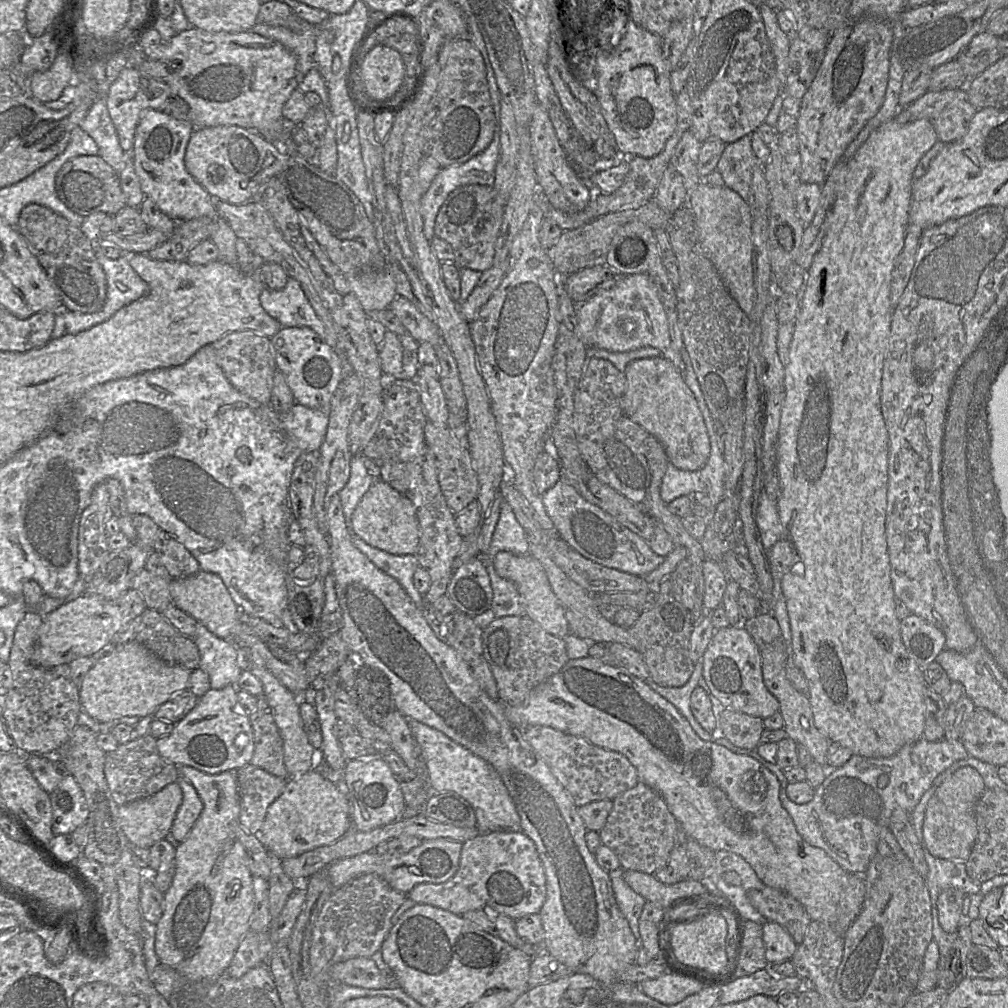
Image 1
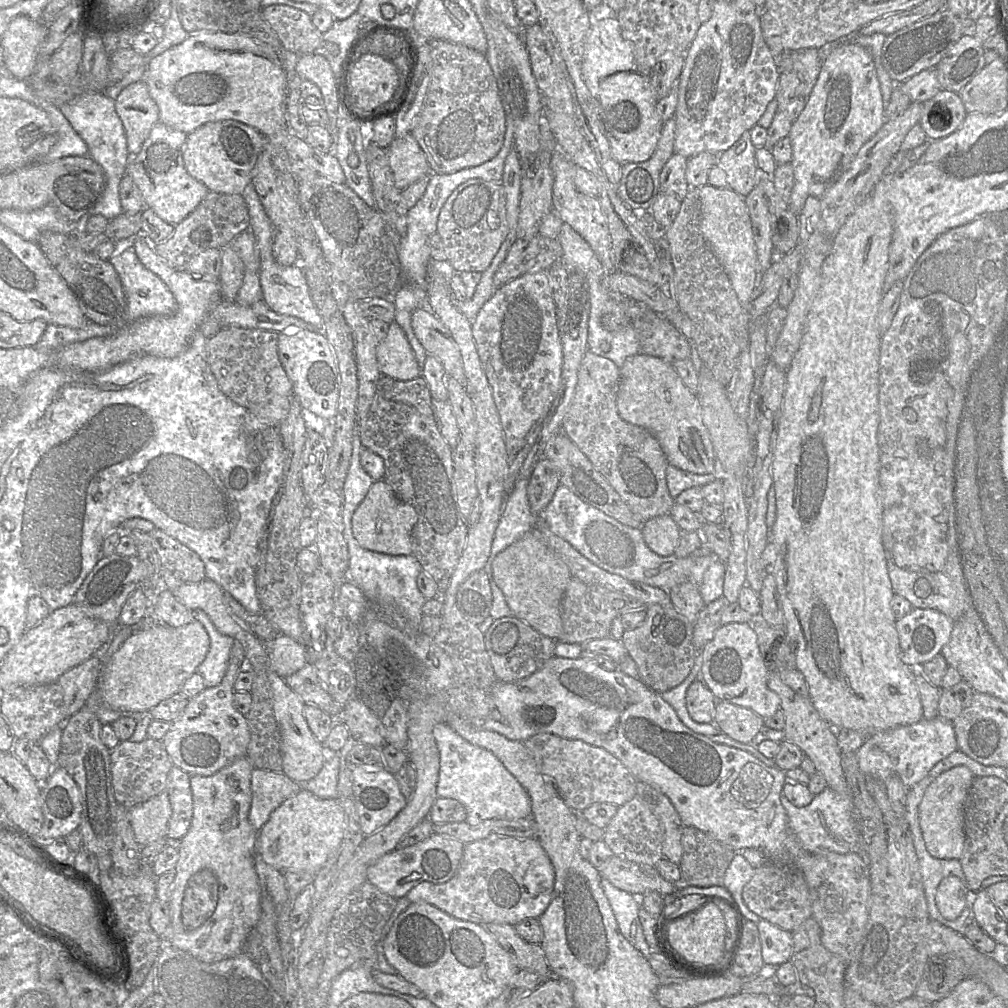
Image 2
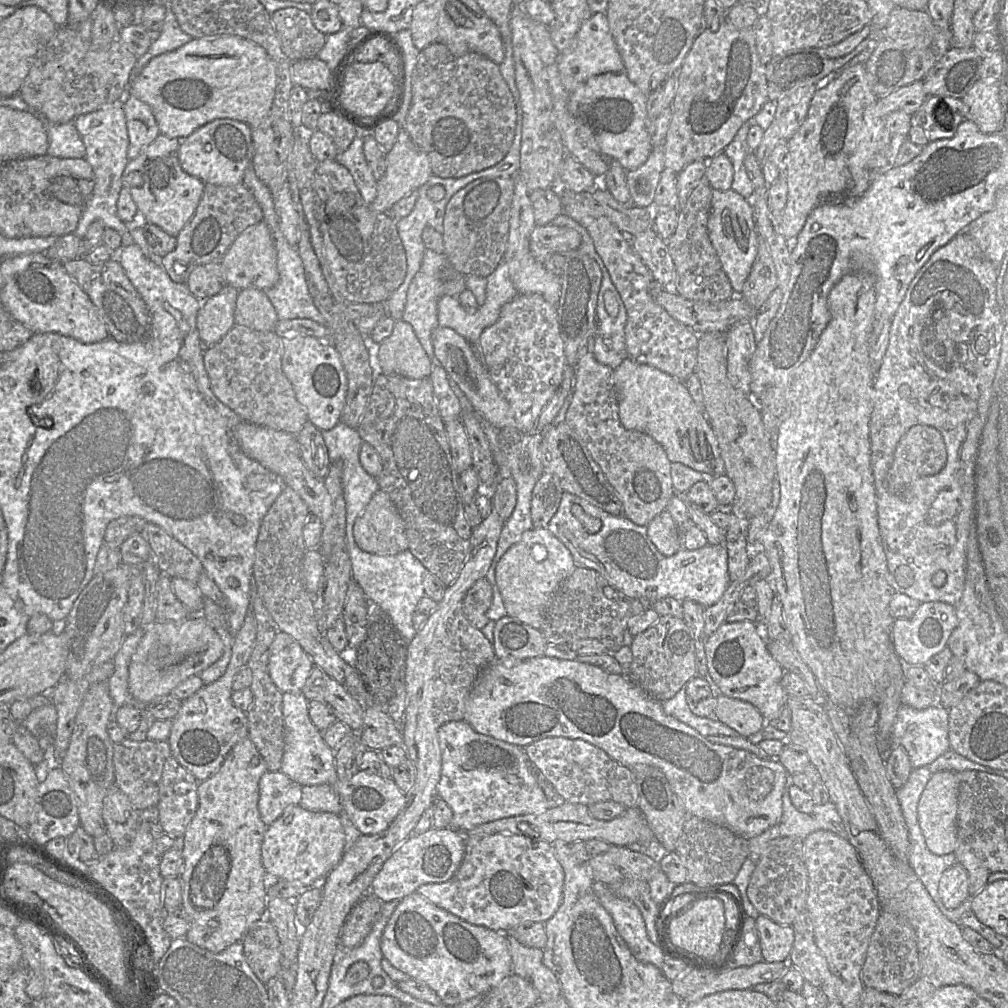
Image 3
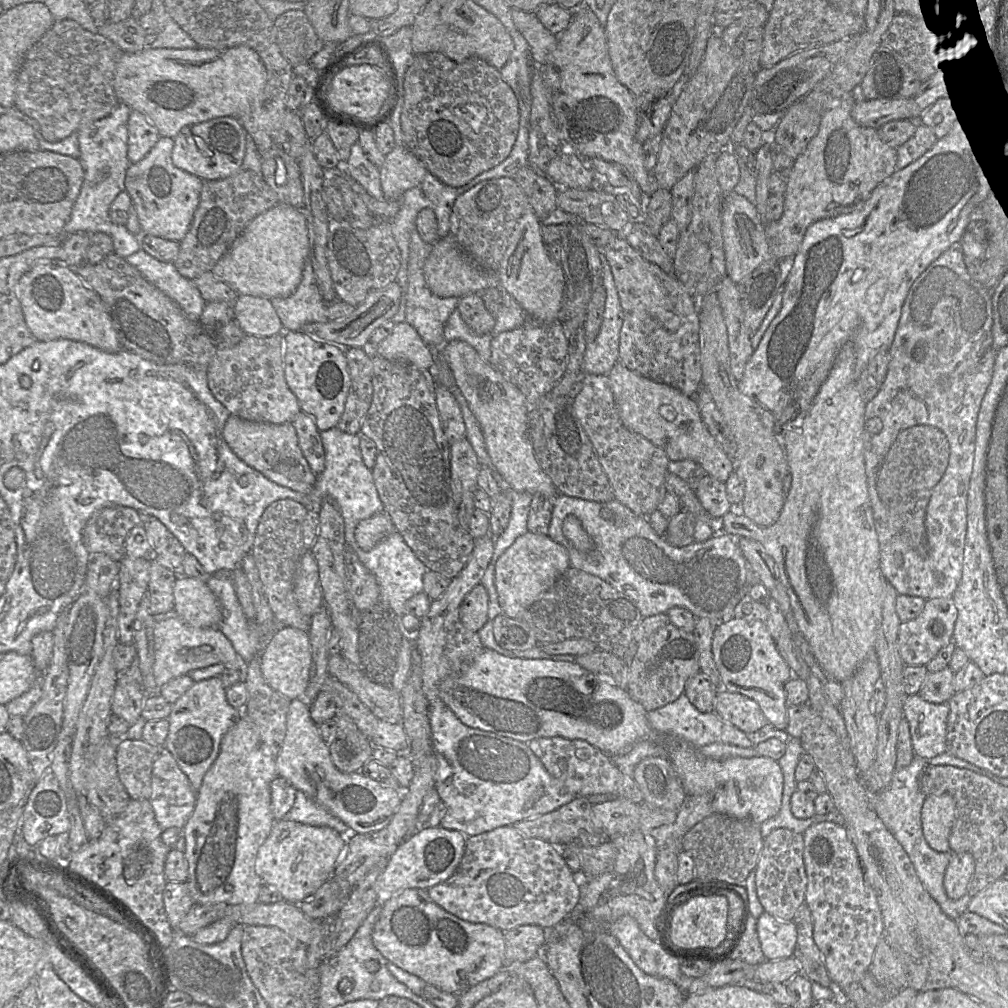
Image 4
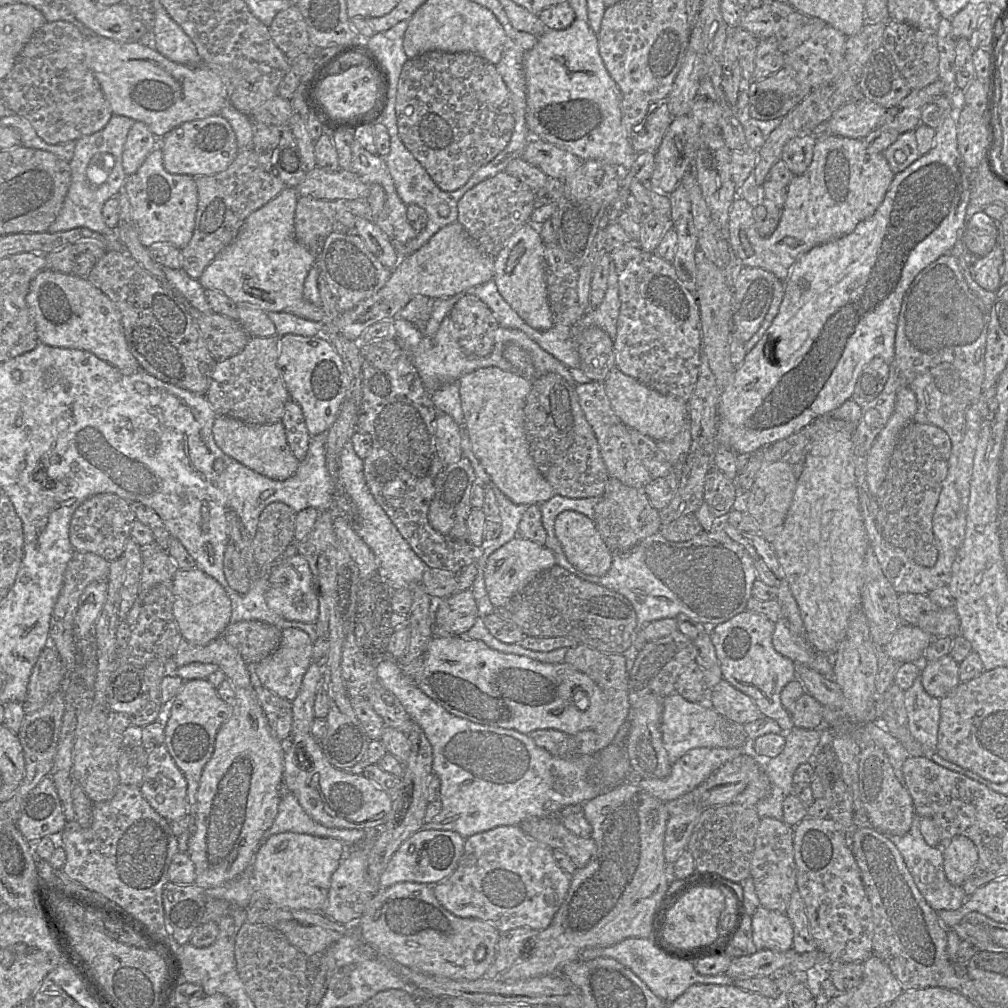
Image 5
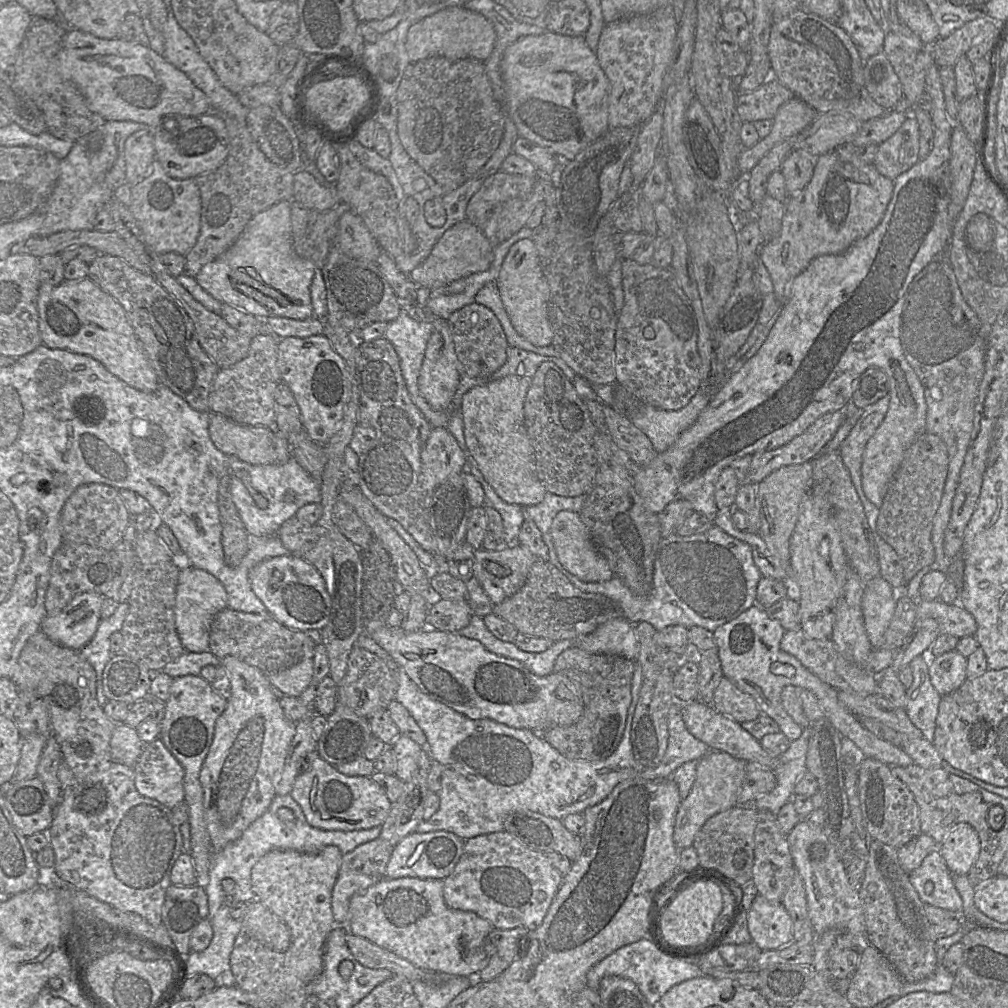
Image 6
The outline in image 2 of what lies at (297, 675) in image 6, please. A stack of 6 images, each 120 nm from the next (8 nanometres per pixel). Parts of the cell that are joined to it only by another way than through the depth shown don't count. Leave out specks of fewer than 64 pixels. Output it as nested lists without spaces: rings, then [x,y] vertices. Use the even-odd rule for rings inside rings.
[[[278,634],[266,644],[271,668],[283,679],[308,663],[305,648],[285,634]]]

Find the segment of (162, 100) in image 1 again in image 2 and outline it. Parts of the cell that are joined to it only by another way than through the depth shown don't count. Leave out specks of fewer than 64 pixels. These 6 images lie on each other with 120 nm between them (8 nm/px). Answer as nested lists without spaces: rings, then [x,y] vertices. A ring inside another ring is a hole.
[[[144,80],[126,86],[115,99],[115,110],[125,130],[130,155],[141,151],[152,127],[159,122],[159,109]]]

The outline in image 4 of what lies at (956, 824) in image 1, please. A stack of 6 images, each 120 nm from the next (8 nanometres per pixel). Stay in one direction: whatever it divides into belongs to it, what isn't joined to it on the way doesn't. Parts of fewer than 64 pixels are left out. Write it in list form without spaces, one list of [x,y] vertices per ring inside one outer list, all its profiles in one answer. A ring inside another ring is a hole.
[[[947,793],[930,795],[924,800],[921,823],[924,838],[937,852],[948,852],[949,836],[956,816],[954,798]]]

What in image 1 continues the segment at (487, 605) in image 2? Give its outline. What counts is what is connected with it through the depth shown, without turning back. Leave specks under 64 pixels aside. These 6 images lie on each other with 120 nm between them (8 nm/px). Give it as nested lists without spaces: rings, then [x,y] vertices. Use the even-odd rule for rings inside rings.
[[[473,558],[454,570],[446,595],[456,610],[471,618],[491,608],[490,576],[480,558]]]

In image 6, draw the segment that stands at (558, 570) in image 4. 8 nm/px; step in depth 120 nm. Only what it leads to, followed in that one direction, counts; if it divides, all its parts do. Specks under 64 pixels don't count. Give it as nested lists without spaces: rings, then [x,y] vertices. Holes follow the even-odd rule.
[[[517,543],[493,551],[479,548],[474,551],[473,576],[495,605],[520,590],[532,565],[539,560]]]

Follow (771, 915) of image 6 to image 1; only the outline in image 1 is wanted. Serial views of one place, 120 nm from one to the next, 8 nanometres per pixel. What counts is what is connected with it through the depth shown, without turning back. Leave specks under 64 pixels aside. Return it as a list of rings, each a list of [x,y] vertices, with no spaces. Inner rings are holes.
[[[767,921],[762,925],[765,956],[769,963],[791,960],[797,944],[780,924]]]

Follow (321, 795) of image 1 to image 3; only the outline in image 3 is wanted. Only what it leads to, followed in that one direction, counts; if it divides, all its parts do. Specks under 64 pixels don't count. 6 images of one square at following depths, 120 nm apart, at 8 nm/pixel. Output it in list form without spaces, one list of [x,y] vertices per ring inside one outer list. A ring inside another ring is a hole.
[[[290,805],[264,834],[261,846],[263,866],[270,879],[285,879],[303,889],[320,885],[326,876],[337,866],[344,854],[345,834],[341,818],[330,812],[312,812],[301,805]]]

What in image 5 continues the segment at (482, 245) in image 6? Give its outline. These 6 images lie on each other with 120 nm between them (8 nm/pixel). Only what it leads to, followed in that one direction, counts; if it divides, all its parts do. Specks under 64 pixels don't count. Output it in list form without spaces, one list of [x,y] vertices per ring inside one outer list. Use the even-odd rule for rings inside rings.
[[[460,223],[444,226],[419,250],[401,257],[386,284],[376,294],[361,301],[353,309],[340,313],[337,326],[345,337],[357,341],[369,326],[399,317],[400,310],[416,295],[431,299],[450,297],[472,292],[474,288],[493,280],[494,262],[495,257],[482,250]]]

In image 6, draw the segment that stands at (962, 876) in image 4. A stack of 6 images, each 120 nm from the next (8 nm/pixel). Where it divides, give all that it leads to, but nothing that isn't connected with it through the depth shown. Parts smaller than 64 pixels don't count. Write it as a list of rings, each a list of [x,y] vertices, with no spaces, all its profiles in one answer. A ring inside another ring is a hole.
[[[959,823],[938,848],[953,875],[967,875],[980,852],[979,835],[971,825]]]

